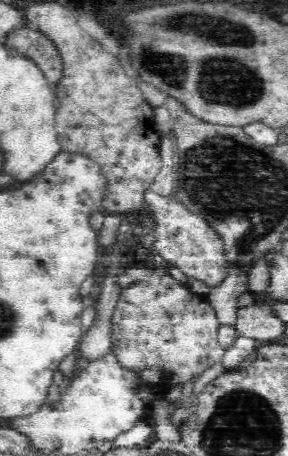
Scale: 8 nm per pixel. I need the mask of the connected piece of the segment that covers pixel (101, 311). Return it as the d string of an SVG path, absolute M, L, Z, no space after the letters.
M109 274L109 277L103 279L101 294L95 307L95 318L78 342L75 353L86 361L98 361L100 357L110 354L111 317L120 291L116 277Z

